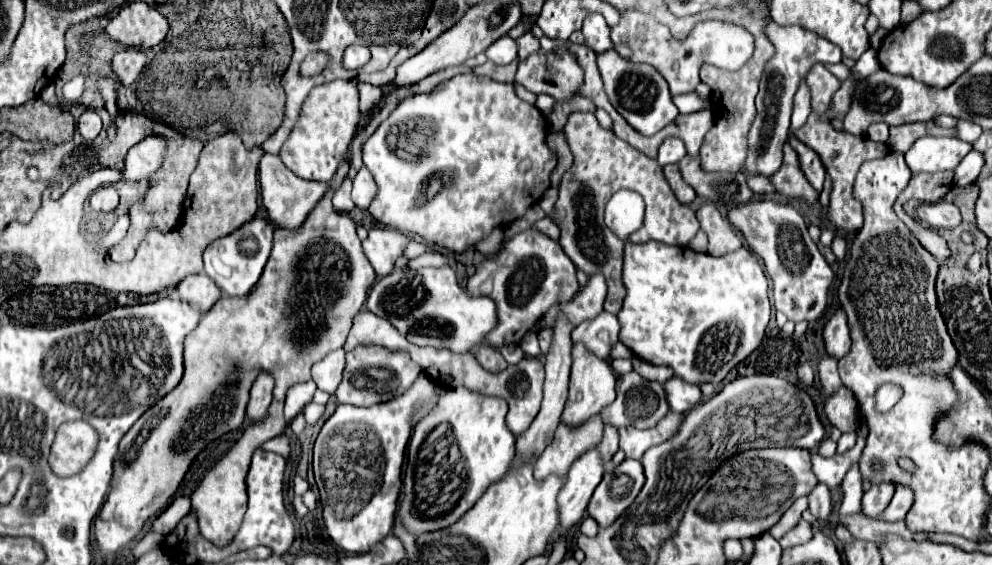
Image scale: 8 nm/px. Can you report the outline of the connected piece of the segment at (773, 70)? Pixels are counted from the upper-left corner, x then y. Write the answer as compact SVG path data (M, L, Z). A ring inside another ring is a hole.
M770 16L764 26L764 34L776 46L776 56L772 56L760 80L760 92L756 96L756 120L748 132L748 158L744 160L742 174L750 176L772 176L782 166L782 144L788 138L792 98L796 94L798 82L808 74L816 62L840 62L840 48L800 26L778 26Z

